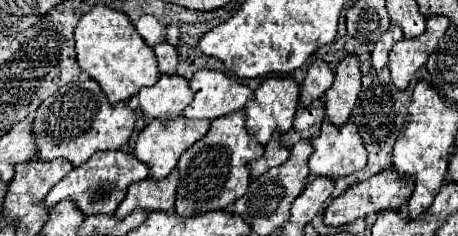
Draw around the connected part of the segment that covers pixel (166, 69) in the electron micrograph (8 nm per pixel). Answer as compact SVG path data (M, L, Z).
M164 41L164 43L158 43L154 47L154 51L156 51L158 63L160 63L160 73L176 73L176 65L178 65L176 49Z

